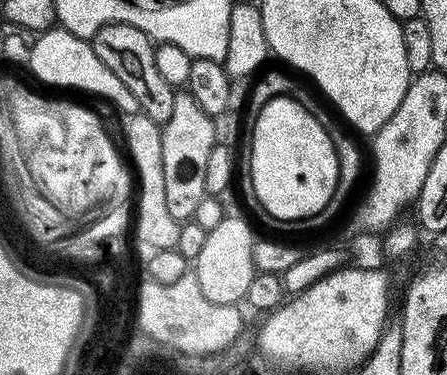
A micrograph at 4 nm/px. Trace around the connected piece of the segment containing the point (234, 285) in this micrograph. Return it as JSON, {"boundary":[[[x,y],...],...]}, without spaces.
{"boundary":[[[227,216],[224,220],[219,220],[216,222],[215,228],[213,224],[207,233],[201,254],[193,261],[193,275],[201,282],[201,290],[205,294],[205,298],[209,298],[209,302],[238,305],[246,297],[249,282],[253,282],[253,278],[257,274],[253,266],[253,246],[256,239],[256,233],[251,233],[250,226],[239,216]]]}

